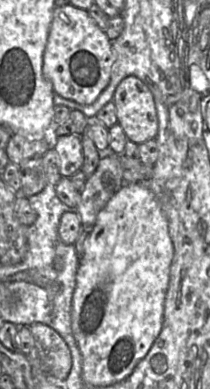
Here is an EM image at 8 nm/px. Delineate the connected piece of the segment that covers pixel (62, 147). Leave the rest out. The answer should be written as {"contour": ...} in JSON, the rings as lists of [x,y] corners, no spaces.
{"contour":[[[79,135],[59,136],[53,140],[51,148],[54,148],[58,154],[61,177],[70,178],[81,171],[84,157]]]}

